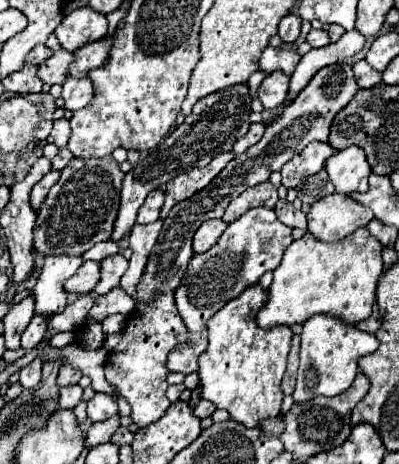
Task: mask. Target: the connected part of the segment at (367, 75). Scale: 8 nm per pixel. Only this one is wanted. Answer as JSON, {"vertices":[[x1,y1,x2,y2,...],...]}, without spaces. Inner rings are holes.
{"vertices":[[362,59,362,61,356,61,356,63,352,65,352,69,354,69,356,81,358,81,358,85,360,85,362,89,370,89,370,87,374,87,374,85,378,85,378,83,382,81,382,73,374,71,364,59]]}

